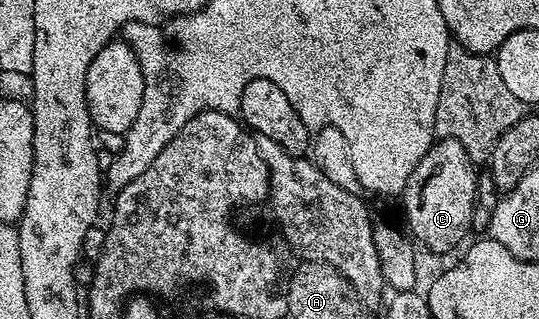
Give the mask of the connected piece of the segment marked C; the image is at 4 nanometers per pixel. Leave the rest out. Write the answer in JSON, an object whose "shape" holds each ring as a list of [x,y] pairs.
{"shape":[[[453,138],[439,139],[432,144],[431,149],[417,163],[413,175],[409,175],[407,185],[403,188],[403,213],[407,216],[410,236],[425,248],[435,253],[447,253],[459,244],[464,244],[463,236],[470,234],[471,216],[473,215],[474,195],[477,191],[477,165],[471,161],[465,147]]]}

